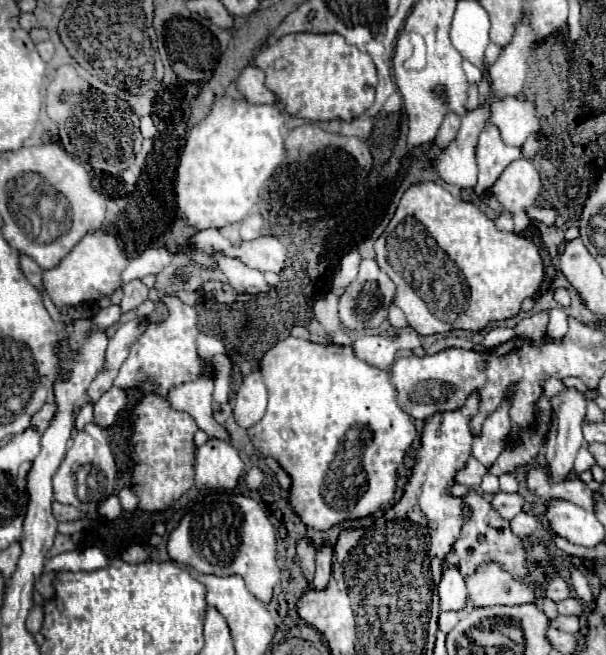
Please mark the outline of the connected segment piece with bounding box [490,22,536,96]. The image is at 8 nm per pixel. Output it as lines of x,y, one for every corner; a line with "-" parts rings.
528,22
520,24
510,44
502,48
498,60
490,66
492,90
496,96
522,92
524,78
528,72
528,58
534,42
536,42
536,36
530,30

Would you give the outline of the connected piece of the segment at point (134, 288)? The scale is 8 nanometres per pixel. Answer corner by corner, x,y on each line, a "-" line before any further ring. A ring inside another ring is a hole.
140,280
128,282
122,290
124,290
124,298
122,298
122,304
120,304
122,312
134,310
136,306
140,306
142,302
148,300
148,288

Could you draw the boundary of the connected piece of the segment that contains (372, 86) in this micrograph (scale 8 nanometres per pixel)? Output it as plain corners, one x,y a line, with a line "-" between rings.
286,34
254,56
254,66
266,74
266,88
284,104
290,116
306,120
354,120
364,114
376,94
378,74
372,58
346,44
340,34

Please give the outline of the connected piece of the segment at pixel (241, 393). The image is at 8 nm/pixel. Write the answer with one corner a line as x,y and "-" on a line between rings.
258,370
250,372
240,384
234,400
234,418
238,426
250,428
266,412
266,386

